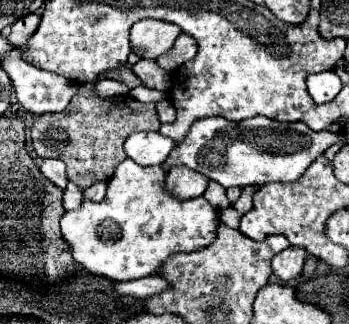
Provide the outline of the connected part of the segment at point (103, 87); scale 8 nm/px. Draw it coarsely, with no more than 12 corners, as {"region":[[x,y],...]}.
{"region":[[100,79],[94,85],[94,95],[114,97],[130,89],[112,79]]}

